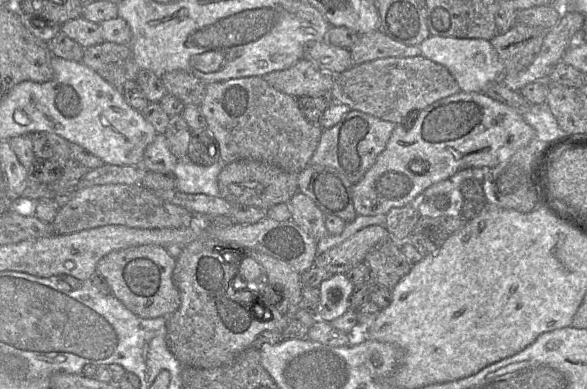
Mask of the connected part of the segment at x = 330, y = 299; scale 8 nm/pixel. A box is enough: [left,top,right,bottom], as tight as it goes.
[317,273,354,323]

